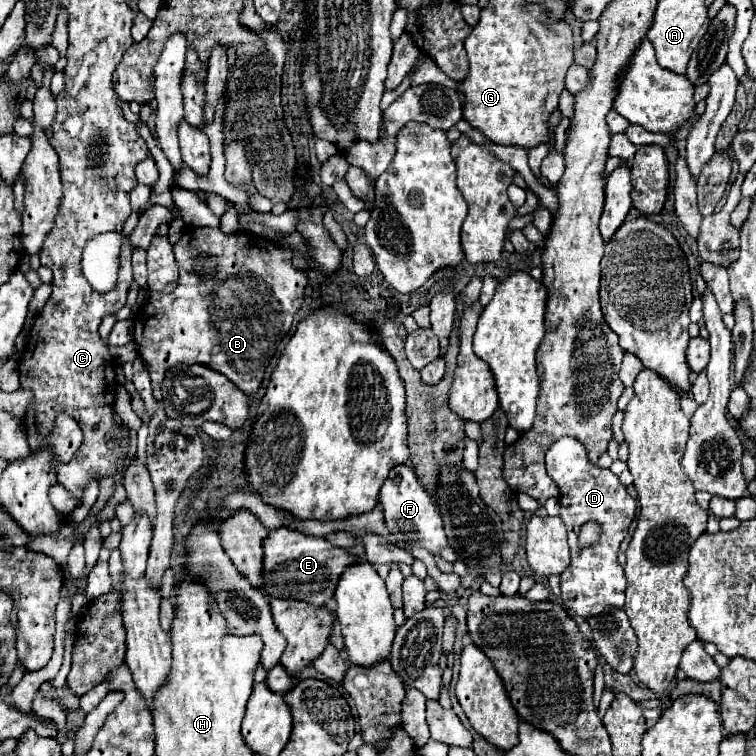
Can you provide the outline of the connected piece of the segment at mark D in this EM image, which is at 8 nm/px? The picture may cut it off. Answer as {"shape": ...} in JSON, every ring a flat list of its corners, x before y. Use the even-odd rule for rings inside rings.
{"shape":[[562,437,548,449,546,471,560,487,560,517,568,527,568,543,572,553,570,567,560,575,562,601,566,609,584,619,600,615,606,607,622,609,626,577,622,565,618,563,618,549,628,535,630,523,636,517,636,501,628,495,626,487,610,469,592,465,580,441,572,437],[588,521,598,523,602,533,594,545,580,547,578,533]]}

